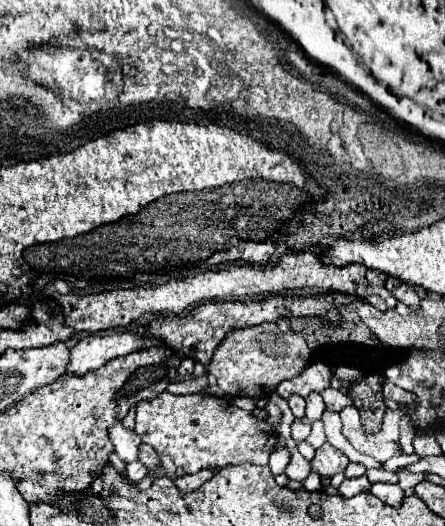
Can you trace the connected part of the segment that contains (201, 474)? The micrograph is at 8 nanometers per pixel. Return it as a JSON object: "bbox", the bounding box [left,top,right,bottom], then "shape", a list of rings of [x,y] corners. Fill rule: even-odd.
{"bbox":[175,469,219,493],"shape":[[[201,469],[197,473],[187,473],[187,475],[181,475],[175,479],[175,485],[183,491],[183,493],[189,493],[191,489],[197,489],[201,487],[205,481],[209,481],[219,469]]]}

